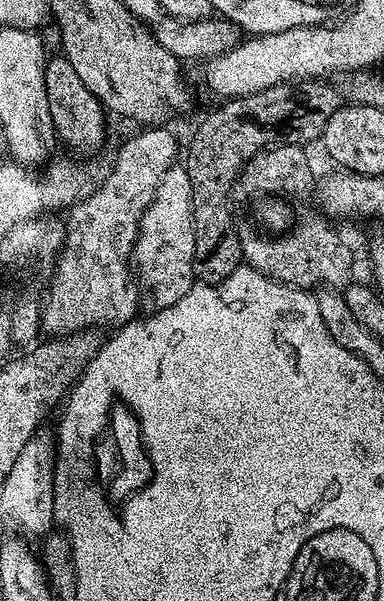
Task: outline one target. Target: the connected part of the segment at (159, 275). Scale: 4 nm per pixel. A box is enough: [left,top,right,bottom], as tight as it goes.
[132,167,196,307]

